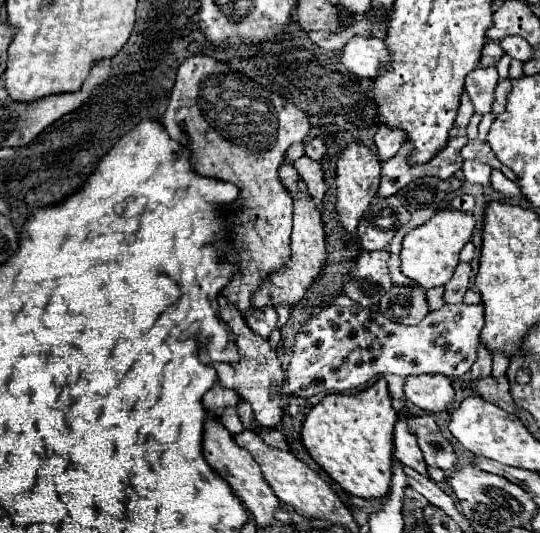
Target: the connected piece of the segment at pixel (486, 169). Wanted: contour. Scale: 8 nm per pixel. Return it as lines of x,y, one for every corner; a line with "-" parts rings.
464,160
462,164
462,172
466,176
468,182
474,182
474,184
480,184
480,186
490,186
490,166
488,164
482,164
482,162
476,162
476,160

